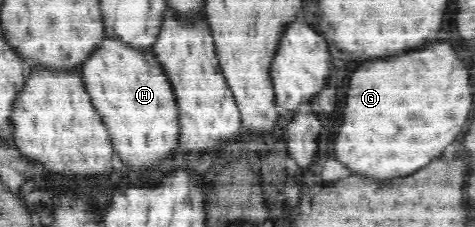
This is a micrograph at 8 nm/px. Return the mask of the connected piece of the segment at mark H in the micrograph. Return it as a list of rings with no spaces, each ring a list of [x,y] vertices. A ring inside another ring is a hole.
[[[106,37],[86,59],[81,76],[95,111],[112,137],[114,150],[124,161],[123,165],[134,167],[140,175],[147,175],[148,167],[162,163],[172,149],[179,147],[178,106],[170,80],[152,51],[135,51]]]

